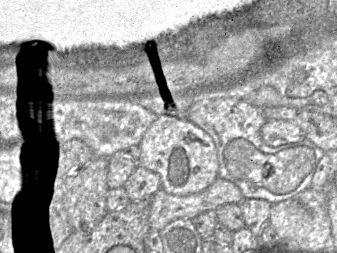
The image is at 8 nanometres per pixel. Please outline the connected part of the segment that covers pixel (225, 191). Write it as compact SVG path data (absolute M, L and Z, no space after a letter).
M217 177L209 187L198 193L179 196L169 194L161 188L150 199L150 229L160 231L175 219L192 220L197 215L216 210L224 204L240 204L244 196L234 183Z

